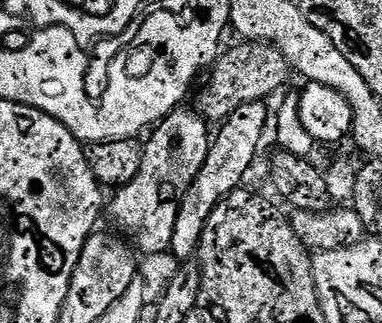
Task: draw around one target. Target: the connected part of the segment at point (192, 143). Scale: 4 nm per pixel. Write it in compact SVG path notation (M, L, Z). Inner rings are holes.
M178 108L164 119L161 119L161 122L151 131L151 134L153 134L148 142L146 140L143 143L141 167L131 181L132 188L123 186L117 191L118 196L112 204L112 212L120 221L126 222L127 228L133 230L133 232L139 232L143 229L146 234L152 234L144 242L146 250L148 248L164 247L172 242L173 229L175 228L179 209L179 198L190 187L190 183L205 162L210 147L210 130L208 134L205 125L207 123L199 113L192 110L188 113L184 111L184 108Z

